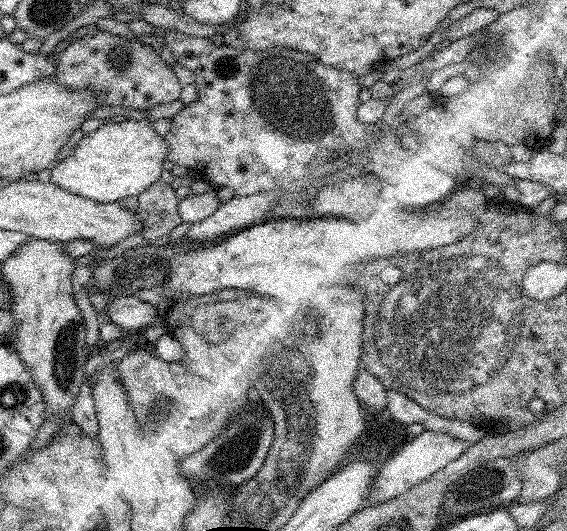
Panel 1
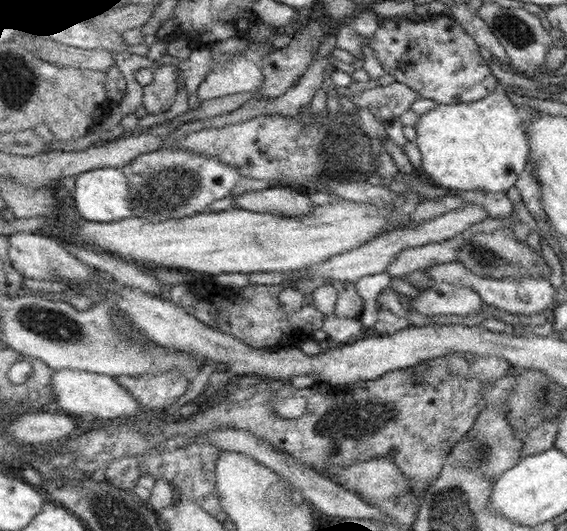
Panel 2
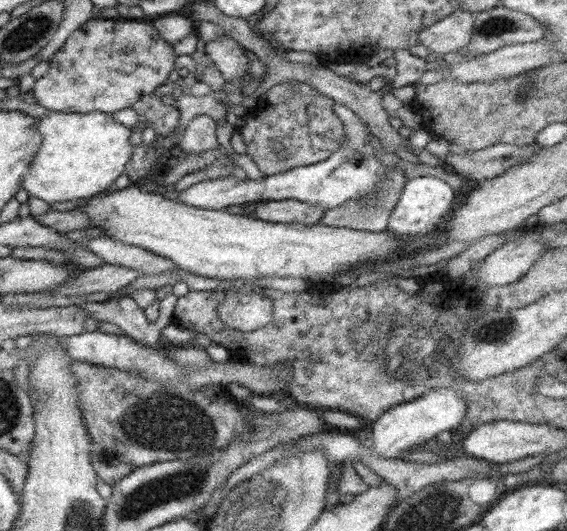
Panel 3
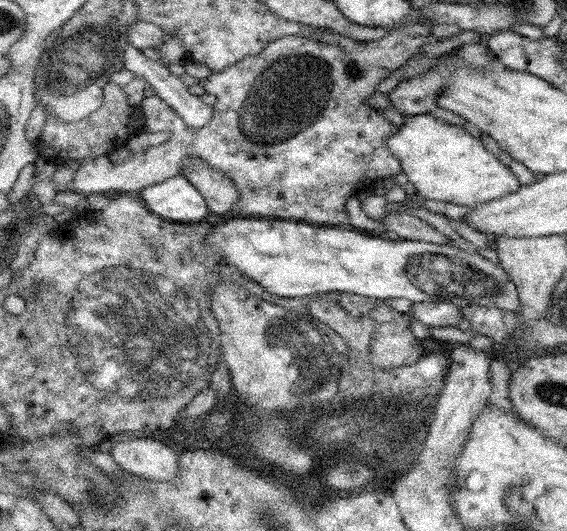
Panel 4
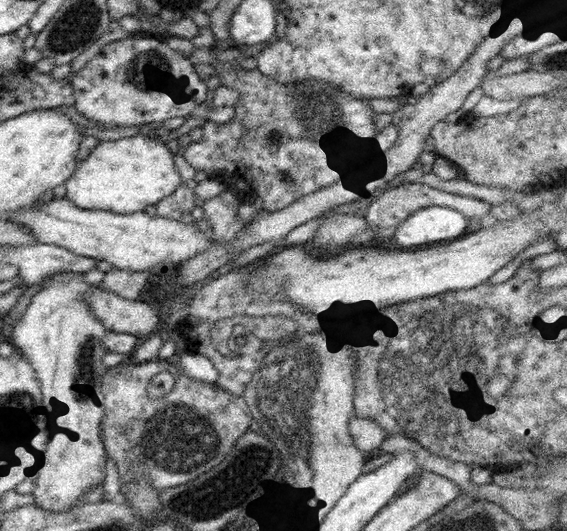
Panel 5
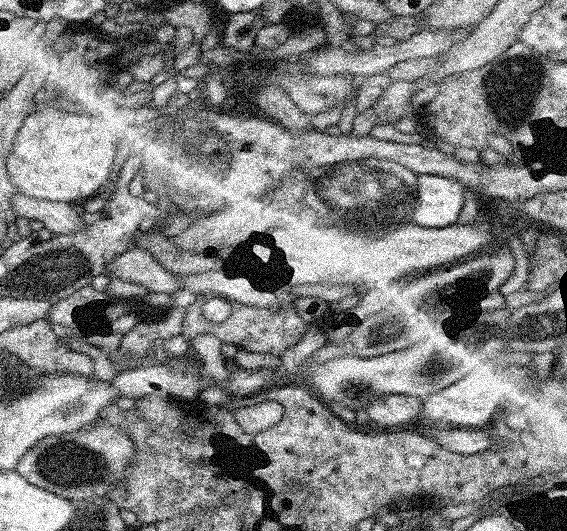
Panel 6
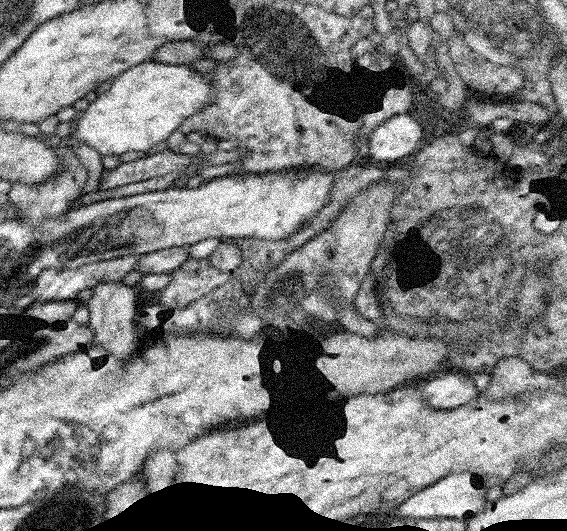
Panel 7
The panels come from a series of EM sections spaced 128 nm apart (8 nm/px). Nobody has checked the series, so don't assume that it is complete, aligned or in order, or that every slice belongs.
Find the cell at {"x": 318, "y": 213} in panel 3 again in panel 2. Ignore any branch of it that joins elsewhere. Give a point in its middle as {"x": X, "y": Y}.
{"x": 283, "y": 202}

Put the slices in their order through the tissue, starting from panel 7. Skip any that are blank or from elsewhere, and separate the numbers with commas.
7, 4, 1, 5, 3, 2, 6

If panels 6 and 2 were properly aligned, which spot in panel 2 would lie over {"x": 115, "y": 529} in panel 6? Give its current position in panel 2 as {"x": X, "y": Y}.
{"x": 424, "y": 516}

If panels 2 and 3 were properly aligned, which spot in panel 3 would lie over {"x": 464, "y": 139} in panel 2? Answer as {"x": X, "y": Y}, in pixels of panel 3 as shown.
{"x": 71, "y": 148}

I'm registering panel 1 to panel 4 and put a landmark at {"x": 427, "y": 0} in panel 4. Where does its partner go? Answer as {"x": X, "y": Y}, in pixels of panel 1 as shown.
{"x": 148, "y": 0}

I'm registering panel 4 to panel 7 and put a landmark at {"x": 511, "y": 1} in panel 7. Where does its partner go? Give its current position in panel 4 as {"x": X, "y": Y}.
{"x": 57, "y": 65}

